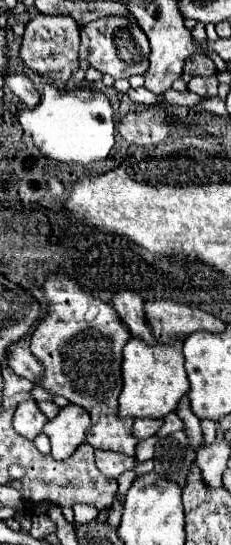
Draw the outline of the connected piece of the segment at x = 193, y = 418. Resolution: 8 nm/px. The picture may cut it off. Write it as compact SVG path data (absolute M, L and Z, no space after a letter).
M184 396L182 402L178 404L178 416L180 420L186 424L186 434L188 434L188 440L194 448L198 448L202 444L202 430L200 430L200 420L198 416L190 410L190 400Z

